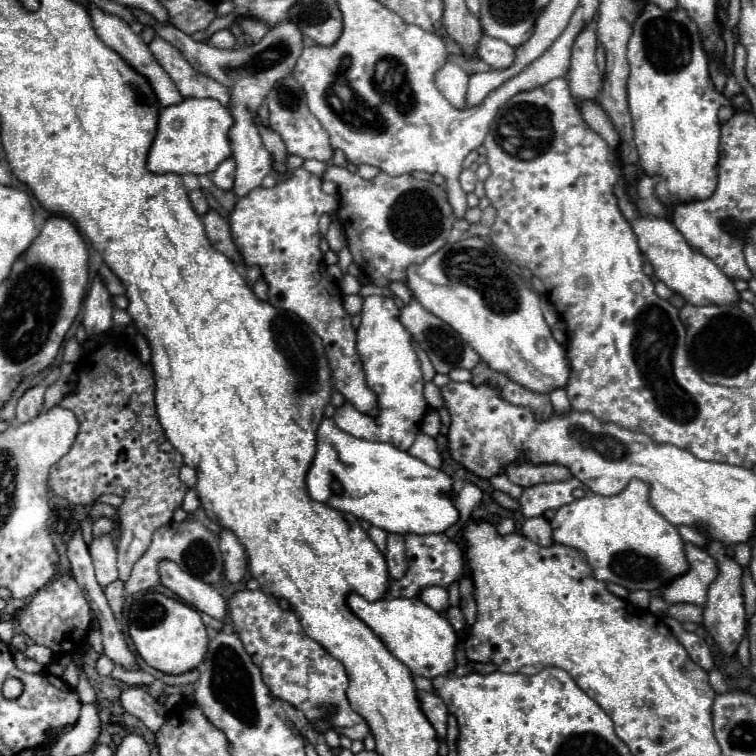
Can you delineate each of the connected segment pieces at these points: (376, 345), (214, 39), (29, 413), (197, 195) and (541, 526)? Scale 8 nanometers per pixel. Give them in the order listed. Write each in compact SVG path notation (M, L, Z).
M382 295L366 297L360 317L362 323L358 327L356 349L364 363L366 383L378 395L380 413L376 419L372 419L368 415L358 413L350 403L344 403L340 409L336 409L334 423L342 431L358 439L384 441L392 443L402 451L408 451L416 439L416 433L420 431L420 421L428 409L428 403L422 395L424 379L420 371L420 361L412 349L412 335L400 323L400 309L396 307L392 297Z
M228 29L216 31L216 33L208 39L208 43L210 43L210 45L216 45L216 47L220 47L220 49L232 49L232 47L236 47L236 39L234 39L234 35L232 35Z
M38 385L34 389L28 389L16 407L16 421L18 423L26 423L30 421L34 415L38 415L44 407L44 387Z
M200 189L190 191L188 197L190 197L190 203L192 203L192 207L194 207L194 211L198 215L204 215L208 211L208 201L206 201L206 197L204 197L204 193Z
M544 517L526 519L522 525L522 535L542 547L548 547L552 543L552 527Z

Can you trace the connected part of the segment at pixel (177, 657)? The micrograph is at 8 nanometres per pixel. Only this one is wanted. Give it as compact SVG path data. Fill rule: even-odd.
M146 591L140 599L130 605L128 633L134 641L138 655L150 667L172 675L196 669L200 661L204 661L204 653L208 647L208 635L200 611L184 601L166 597L156 591Z

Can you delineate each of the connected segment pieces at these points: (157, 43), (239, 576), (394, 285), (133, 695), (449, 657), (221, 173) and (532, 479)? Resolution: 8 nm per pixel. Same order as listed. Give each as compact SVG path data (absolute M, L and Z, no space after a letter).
M154 37L150 43L150 51L154 53L162 69L170 75L182 97L198 97L198 99L212 97L218 99L224 107L230 107L228 87L224 87L222 83L214 81L204 73L198 73L174 45L170 45L160 37Z
M222 529L220 533L220 551L224 557L224 575L230 583L244 581L244 575L248 571L248 559L244 547L238 543L236 535L228 529Z
M403 281L392 282L389 287L403 303L408 304L412 300L412 294Z
M142 687L124 689L120 693L120 705L124 707L124 711L144 721L152 733L156 733L166 719L166 707L156 703L156 699L150 697Z
M350 593L346 603L350 611L382 639L386 649L412 671L412 675L434 679L438 675L448 675L456 667L454 663L456 631L442 615L424 605L418 597L414 599L382 597L378 601L366 601L358 593Z
M222 161L220 167L212 173L212 181L216 187L220 189L232 189L232 181L234 181L234 161Z
M520 461L516 465L510 465L506 469L506 475L512 483L516 483L520 487L532 487L538 483L570 479L568 469L564 469L560 465L532 465L528 461Z

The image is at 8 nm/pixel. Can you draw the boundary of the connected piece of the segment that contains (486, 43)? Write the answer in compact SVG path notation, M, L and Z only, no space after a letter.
M482 35L478 49L476 49L476 57L486 61L494 69L508 67L512 63L512 53L514 53L514 47L510 47L508 43L500 39L488 37L488 35Z

